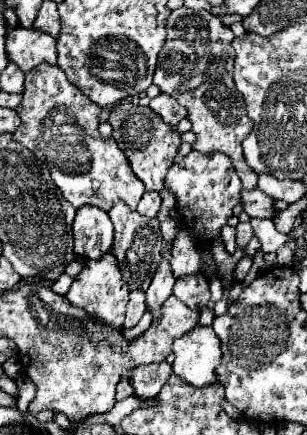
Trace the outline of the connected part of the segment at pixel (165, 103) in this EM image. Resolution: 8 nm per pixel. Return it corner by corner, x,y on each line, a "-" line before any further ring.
161,93
155,99
151,99
149,103
151,109
155,109
155,113
159,113
167,123
177,125
183,117
187,117
187,109
183,109
175,99
171,99
169,95

